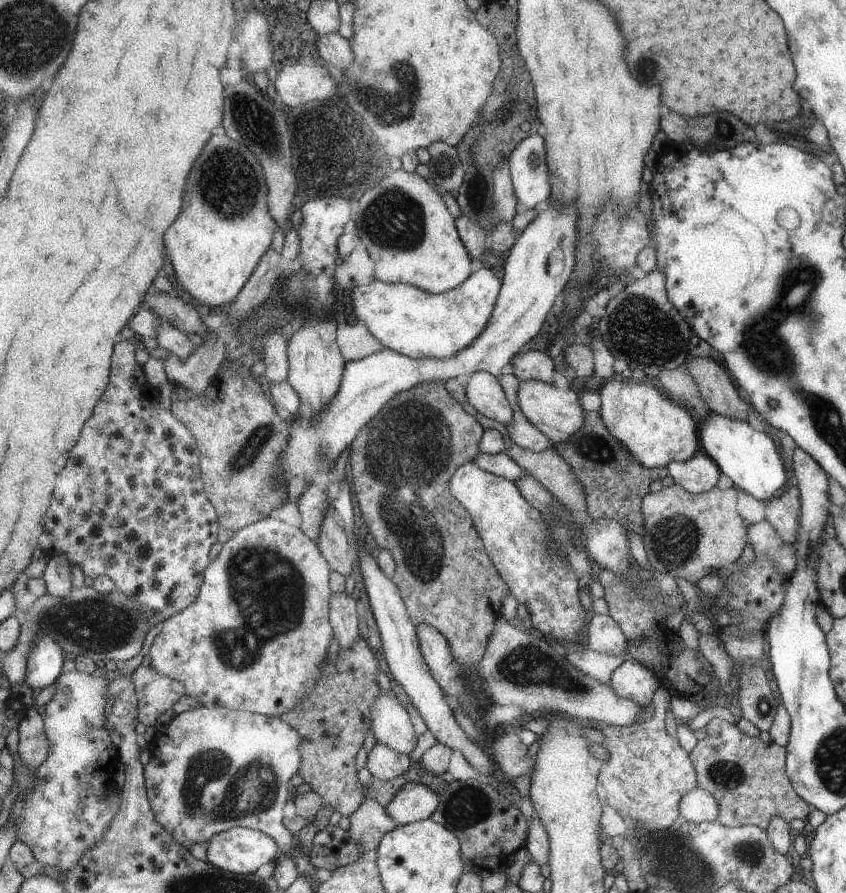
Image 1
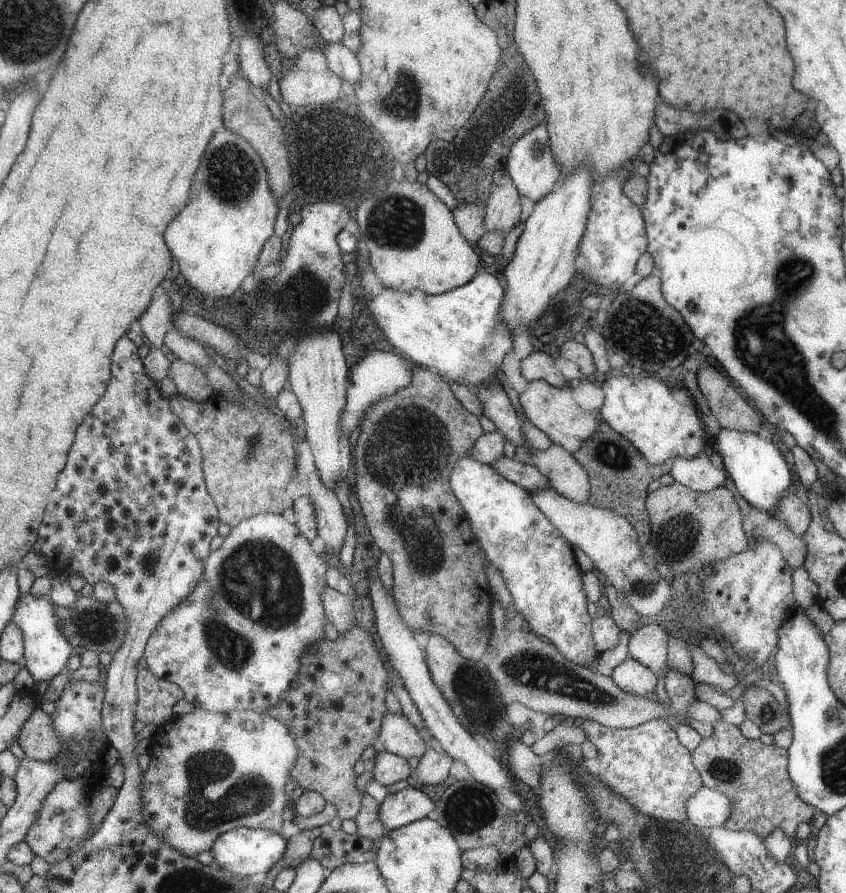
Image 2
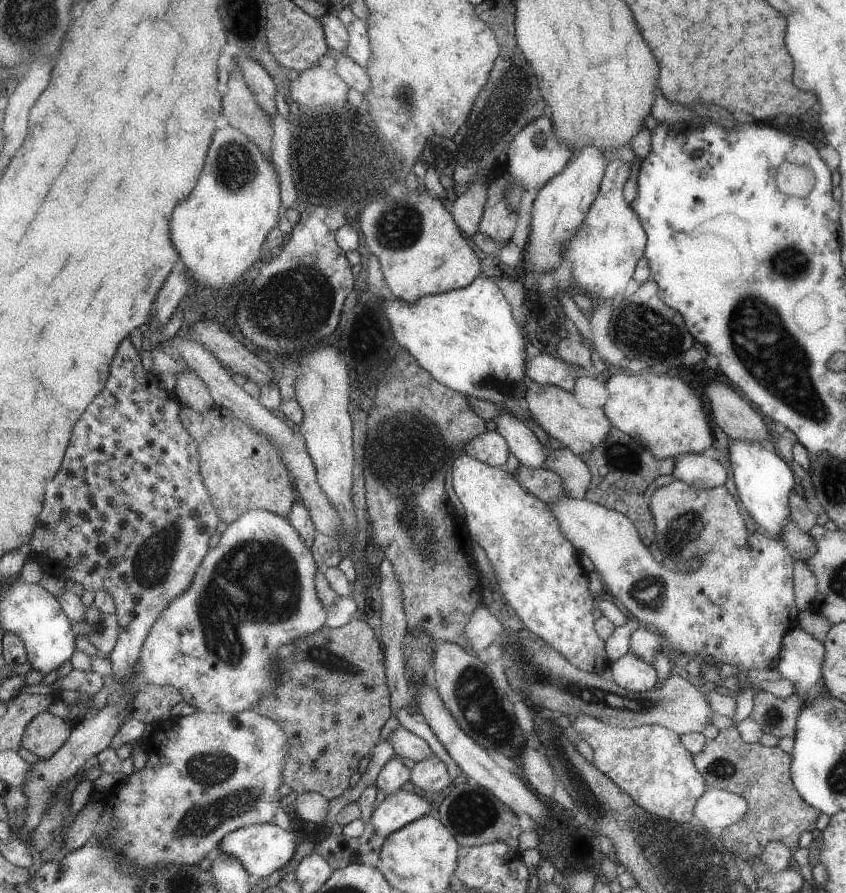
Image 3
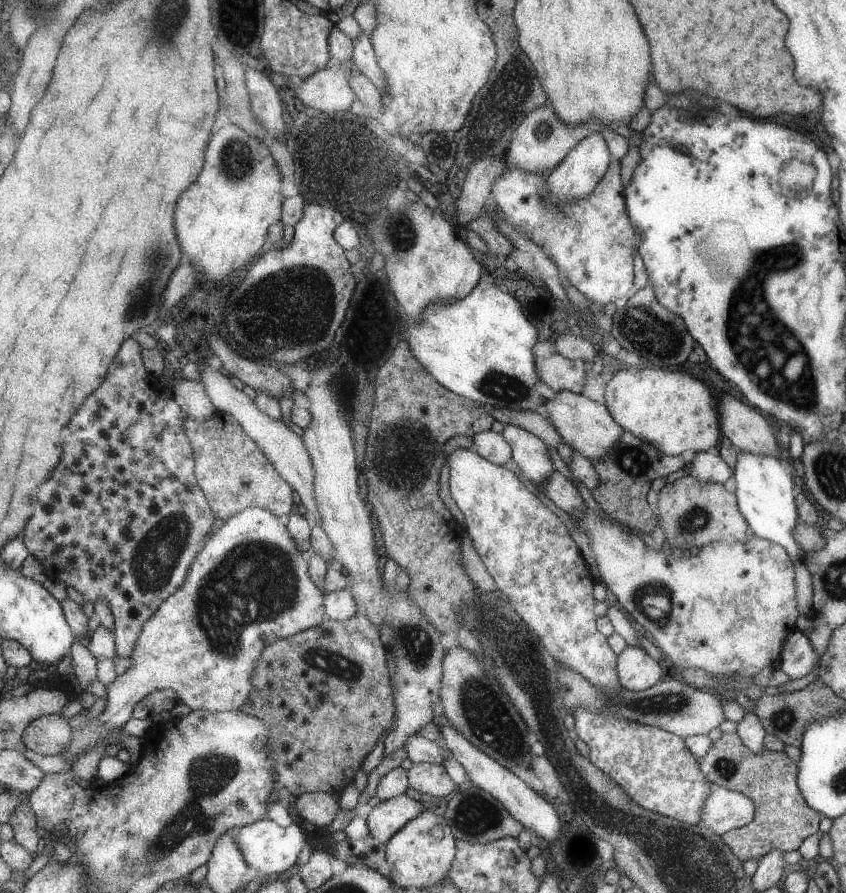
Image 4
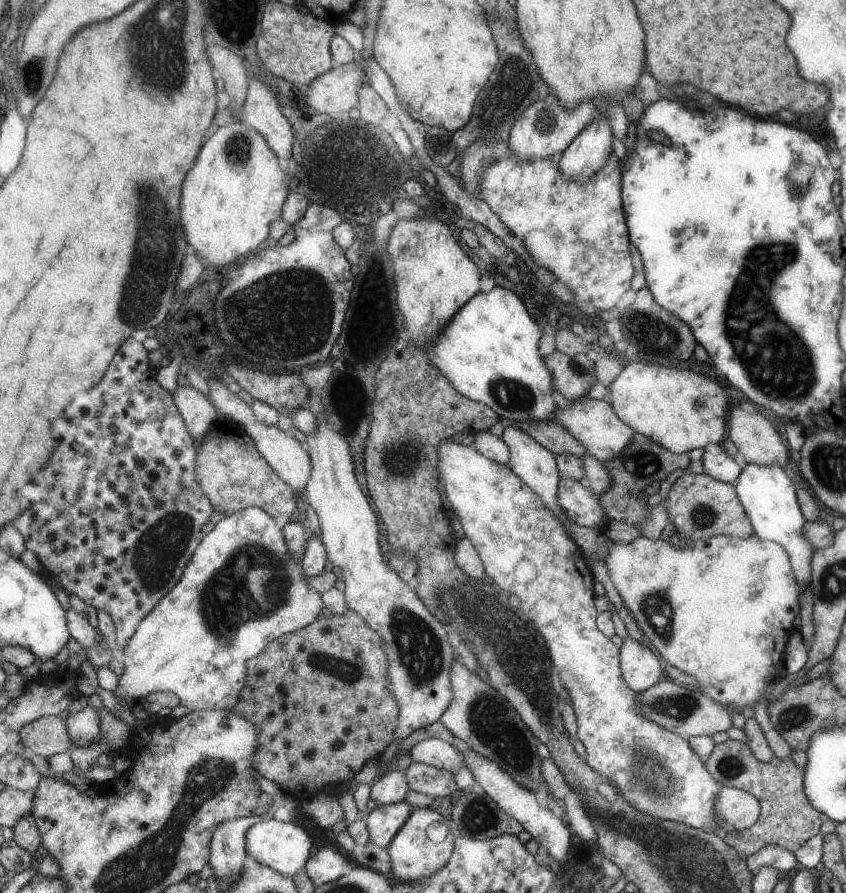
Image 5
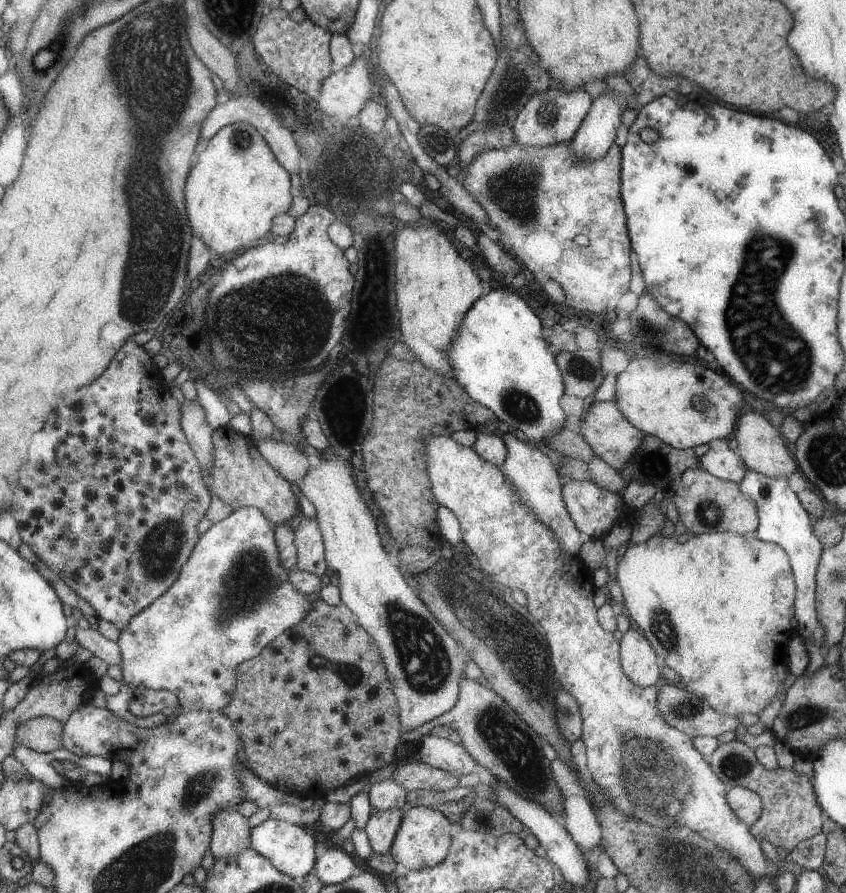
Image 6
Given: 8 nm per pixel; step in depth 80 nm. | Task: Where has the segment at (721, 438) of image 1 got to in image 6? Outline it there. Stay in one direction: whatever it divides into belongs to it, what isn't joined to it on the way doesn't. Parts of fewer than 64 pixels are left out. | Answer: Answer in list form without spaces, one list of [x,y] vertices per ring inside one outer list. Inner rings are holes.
[[[746,469],[743,478],[738,482],[742,493],[754,504],[758,515],[758,528],[753,536],[760,541],[778,544],[789,556],[790,566],[794,571],[798,592],[795,597],[795,620],[798,621],[796,632],[803,635],[804,640],[813,640],[821,648],[824,630],[818,621],[814,598],[817,583],[815,573],[818,570],[818,560],[822,554],[822,542],[813,533],[813,519],[802,506],[798,496],[787,486],[785,477],[769,477],[759,471]]]

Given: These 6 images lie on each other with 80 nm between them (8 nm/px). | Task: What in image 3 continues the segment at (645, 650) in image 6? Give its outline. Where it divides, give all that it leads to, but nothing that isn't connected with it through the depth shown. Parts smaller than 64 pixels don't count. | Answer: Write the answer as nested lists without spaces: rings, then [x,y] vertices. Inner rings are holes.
[[[625,653],[609,666],[613,682],[632,693],[644,693],[655,687],[655,670],[651,664],[642,662],[633,653]]]

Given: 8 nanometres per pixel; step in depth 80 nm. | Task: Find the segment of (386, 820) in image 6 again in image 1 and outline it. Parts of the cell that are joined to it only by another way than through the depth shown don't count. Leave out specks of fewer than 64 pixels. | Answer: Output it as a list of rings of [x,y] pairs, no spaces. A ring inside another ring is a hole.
[[[406,782],[384,806],[385,812],[399,825],[427,819],[437,808],[437,794],[427,786]]]

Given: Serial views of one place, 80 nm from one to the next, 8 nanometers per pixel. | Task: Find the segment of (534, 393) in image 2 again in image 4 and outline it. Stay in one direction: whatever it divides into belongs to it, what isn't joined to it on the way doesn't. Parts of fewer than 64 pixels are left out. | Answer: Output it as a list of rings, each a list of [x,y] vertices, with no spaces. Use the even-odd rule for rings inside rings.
[[[568,390],[557,391],[552,399],[544,398],[542,406],[537,408],[536,412],[540,412],[554,426],[563,443],[588,459],[599,458],[609,452],[625,432],[614,418],[611,418],[604,403],[590,401],[583,395]]]

